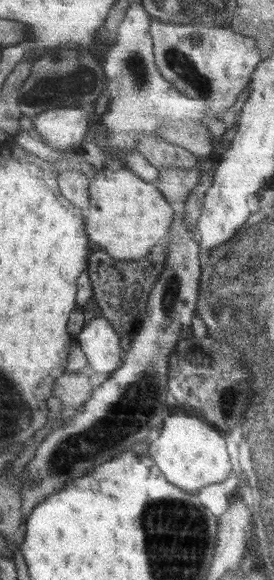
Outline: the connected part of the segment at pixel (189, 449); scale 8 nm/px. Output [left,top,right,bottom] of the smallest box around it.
[149,409,233,493]

